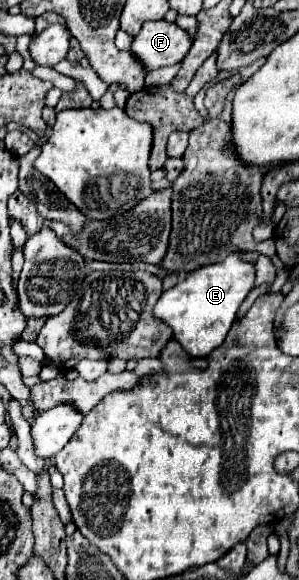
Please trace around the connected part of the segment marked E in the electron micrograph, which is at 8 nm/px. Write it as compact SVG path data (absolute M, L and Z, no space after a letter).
M235 250L223 262L201 266L189 272L179 284L163 292L155 304L155 316L173 328L175 340L193 358L203 358L223 344L237 310L255 286L255 264L243 260L243 250Z

